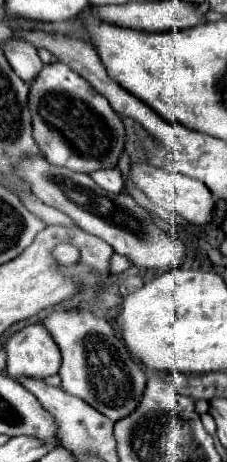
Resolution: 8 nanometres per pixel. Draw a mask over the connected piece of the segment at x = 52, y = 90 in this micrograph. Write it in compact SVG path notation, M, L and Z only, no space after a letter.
M56 60L52 64L46 64L40 70L40 74L30 84L28 108L32 114L34 140L36 140L38 148L44 152L44 158L48 158L48 162L76 170L76 172L84 172L84 174L90 174L92 170L100 170L100 168L114 168L118 164L118 156L124 148L124 124L122 124L122 120L110 108L108 100L102 94L98 94L82 76L78 76L66 64Z

